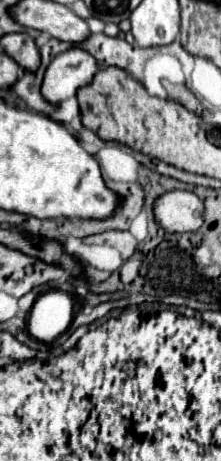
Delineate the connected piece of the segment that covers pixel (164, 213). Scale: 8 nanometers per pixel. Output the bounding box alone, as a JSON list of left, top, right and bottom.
[154,191,204,233]

